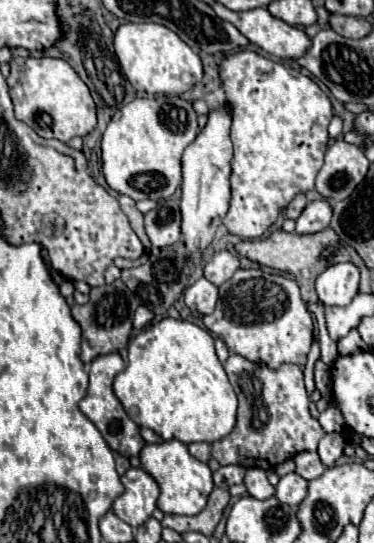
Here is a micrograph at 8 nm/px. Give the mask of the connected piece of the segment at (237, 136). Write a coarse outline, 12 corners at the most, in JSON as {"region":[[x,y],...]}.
{"region":[[252,50],[220,66],[232,114],[222,224],[260,238],[314,180],[330,98]]}

